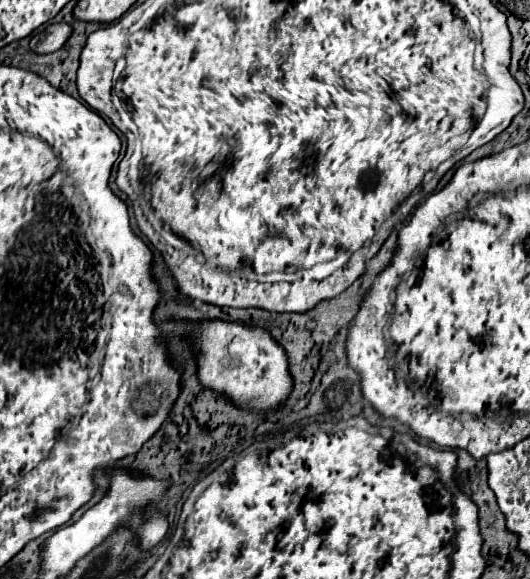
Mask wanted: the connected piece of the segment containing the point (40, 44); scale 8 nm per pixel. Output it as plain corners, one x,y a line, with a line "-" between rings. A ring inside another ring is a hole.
66,22
46,26
46,32
38,32
30,40
30,48
38,54
48,54
60,50
72,34
72,26

